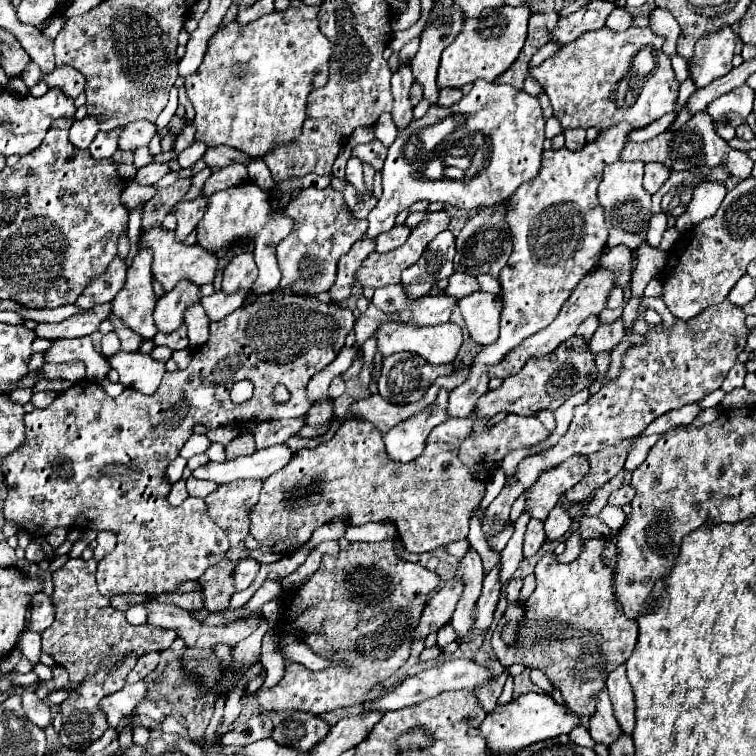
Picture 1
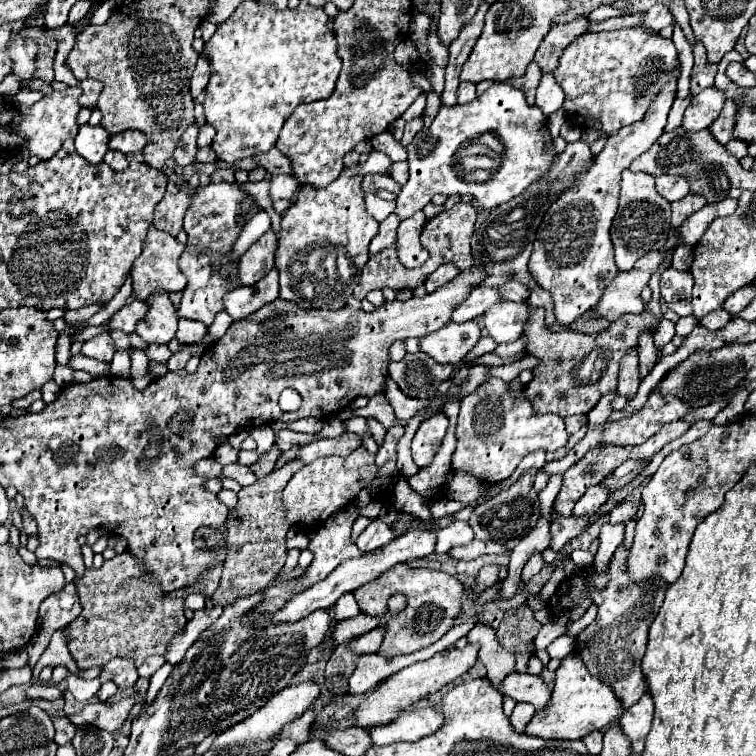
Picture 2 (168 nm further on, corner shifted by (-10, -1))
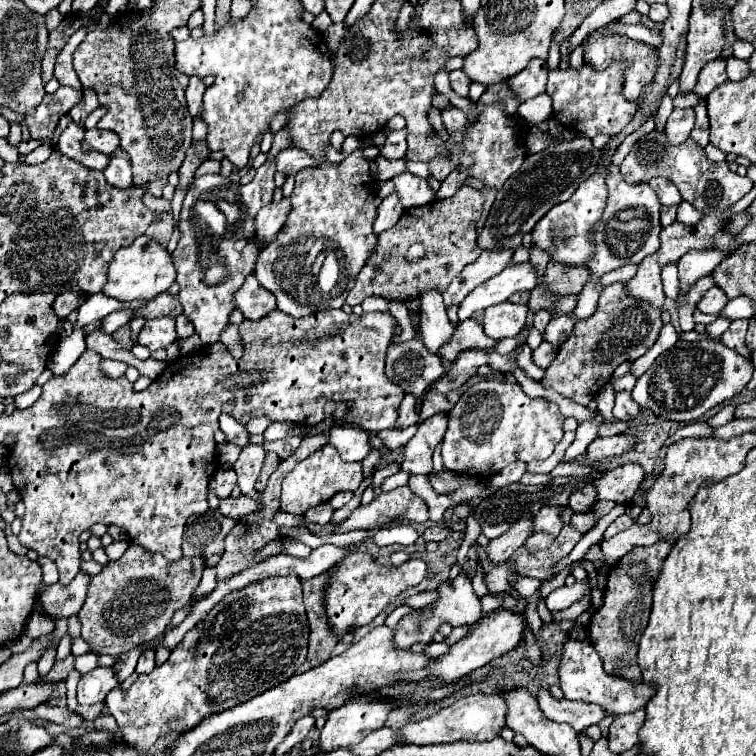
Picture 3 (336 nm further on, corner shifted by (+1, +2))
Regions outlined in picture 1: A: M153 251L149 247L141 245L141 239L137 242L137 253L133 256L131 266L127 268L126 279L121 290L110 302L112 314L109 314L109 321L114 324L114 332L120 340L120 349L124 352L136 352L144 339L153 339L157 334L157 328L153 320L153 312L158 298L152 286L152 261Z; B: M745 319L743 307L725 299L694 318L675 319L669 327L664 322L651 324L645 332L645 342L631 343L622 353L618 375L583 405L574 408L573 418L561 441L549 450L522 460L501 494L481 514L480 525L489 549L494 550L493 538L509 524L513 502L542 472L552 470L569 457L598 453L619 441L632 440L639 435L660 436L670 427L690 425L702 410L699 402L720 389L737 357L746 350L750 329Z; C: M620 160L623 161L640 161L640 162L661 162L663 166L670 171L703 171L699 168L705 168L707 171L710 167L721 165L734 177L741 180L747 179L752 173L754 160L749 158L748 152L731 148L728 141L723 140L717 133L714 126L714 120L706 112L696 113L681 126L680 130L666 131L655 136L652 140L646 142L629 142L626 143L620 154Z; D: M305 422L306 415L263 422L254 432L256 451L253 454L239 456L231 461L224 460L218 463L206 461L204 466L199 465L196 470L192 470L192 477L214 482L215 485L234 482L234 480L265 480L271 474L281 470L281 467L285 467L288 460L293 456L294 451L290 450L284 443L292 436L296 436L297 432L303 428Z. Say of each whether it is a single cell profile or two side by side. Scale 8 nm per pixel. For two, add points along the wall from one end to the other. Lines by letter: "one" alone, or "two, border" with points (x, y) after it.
A: two, border (112, 314), (114, 313), (143, 339)
B: two, border (698, 403), (696, 401), (687, 403), (659, 415), (642, 434)
C: one
D: two, border (283, 444), (278, 443), (256, 450)

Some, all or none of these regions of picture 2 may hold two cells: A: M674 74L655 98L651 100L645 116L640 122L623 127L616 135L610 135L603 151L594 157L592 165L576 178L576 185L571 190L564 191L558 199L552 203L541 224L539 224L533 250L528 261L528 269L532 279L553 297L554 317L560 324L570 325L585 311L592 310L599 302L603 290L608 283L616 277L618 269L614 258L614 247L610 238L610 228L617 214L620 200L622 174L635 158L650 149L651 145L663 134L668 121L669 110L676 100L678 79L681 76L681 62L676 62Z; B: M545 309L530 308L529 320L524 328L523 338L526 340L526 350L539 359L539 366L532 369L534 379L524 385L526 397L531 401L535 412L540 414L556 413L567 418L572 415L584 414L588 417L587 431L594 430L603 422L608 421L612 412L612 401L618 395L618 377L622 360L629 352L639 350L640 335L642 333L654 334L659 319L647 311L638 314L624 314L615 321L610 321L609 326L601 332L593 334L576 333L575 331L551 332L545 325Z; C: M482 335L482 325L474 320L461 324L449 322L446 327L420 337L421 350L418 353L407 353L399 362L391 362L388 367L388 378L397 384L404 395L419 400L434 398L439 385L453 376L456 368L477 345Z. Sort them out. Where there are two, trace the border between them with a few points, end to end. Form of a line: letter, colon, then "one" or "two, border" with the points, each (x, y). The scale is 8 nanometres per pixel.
A: one
B: two, border (615, 392), (612, 391), (606, 394), (587, 415)
C: two, border (419, 350), (426, 352), (437, 362), (448, 363), (456, 367)

